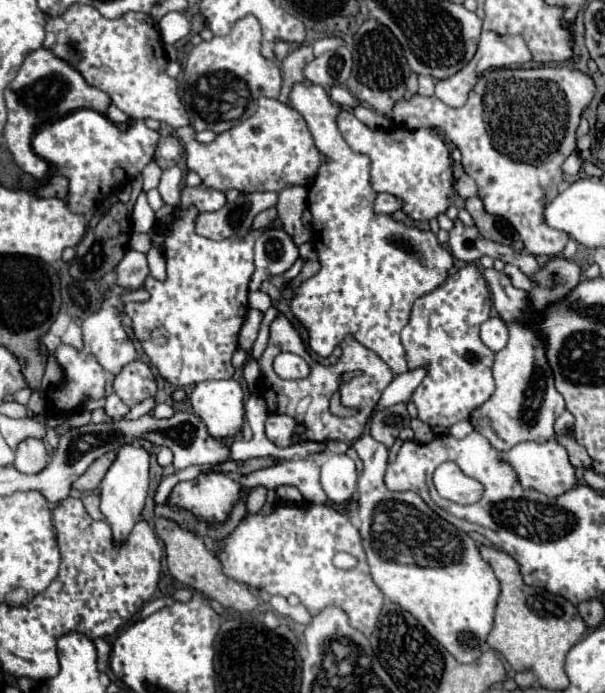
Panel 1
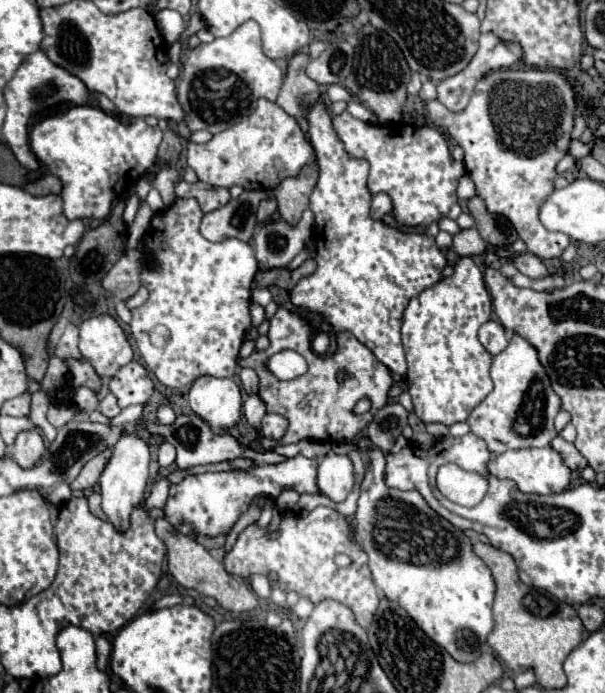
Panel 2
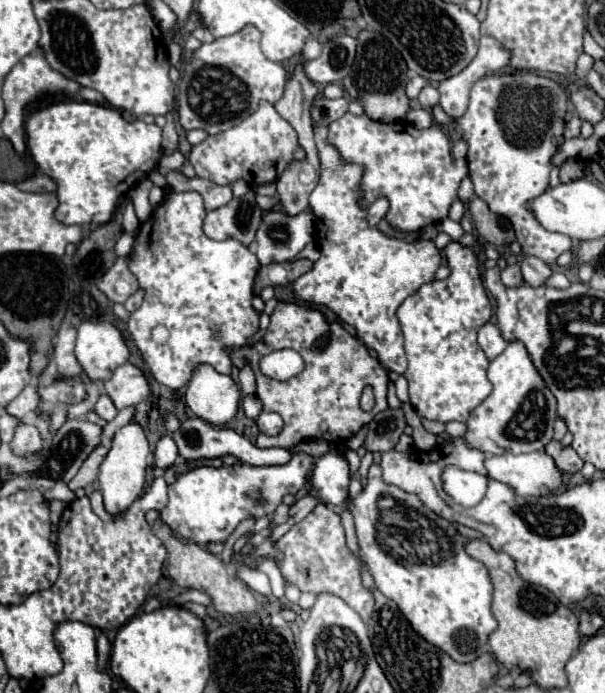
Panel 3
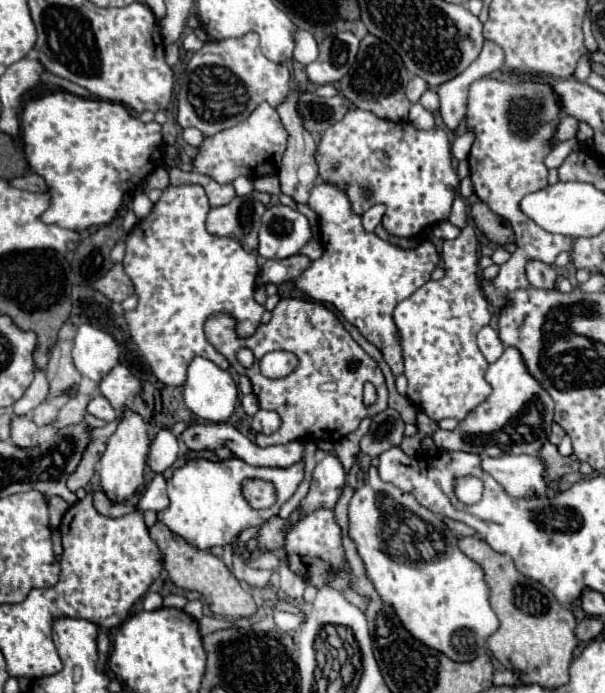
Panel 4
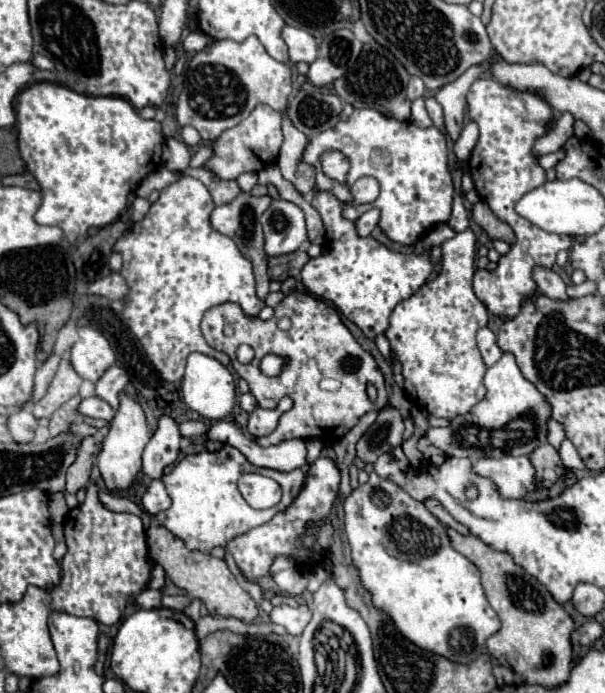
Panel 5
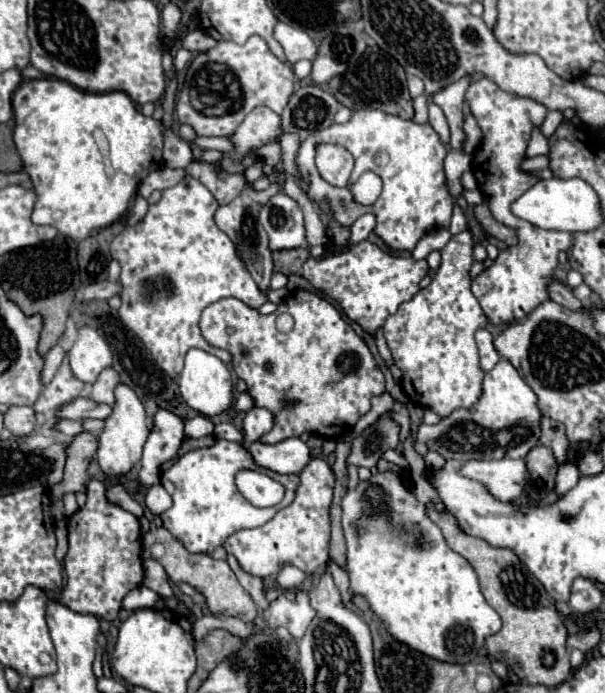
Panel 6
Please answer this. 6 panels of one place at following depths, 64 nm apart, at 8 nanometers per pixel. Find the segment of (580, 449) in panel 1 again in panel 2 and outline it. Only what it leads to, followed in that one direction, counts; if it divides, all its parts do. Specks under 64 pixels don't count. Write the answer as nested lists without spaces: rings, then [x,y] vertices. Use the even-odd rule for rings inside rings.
[[[556,436],[556,438],[552,440],[552,448],[562,454],[564,462],[566,462],[566,466],[568,466],[570,470],[582,470],[582,468],[588,466],[586,458],[576,450],[576,446],[574,446],[572,442],[566,442],[562,436]]]

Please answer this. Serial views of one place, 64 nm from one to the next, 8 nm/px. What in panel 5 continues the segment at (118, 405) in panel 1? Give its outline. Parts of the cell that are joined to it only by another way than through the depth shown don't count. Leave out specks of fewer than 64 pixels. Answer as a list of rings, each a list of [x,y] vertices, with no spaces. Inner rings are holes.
[[[96,396],[82,400],[82,404],[80,404],[78,412],[80,412],[82,416],[90,416],[90,418],[102,418],[102,420],[106,420],[106,422],[110,422],[110,420],[114,418],[114,410],[110,412],[108,402],[104,402],[102,398],[96,398]]]

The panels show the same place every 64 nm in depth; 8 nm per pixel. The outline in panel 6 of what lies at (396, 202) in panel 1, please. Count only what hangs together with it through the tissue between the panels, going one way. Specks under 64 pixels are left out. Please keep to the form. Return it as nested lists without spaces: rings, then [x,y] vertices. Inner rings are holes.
[[[364,214],[360,216],[354,224],[352,224],[352,234],[350,234],[350,242],[356,244],[356,242],[362,242],[368,238],[368,234],[374,230],[376,226],[376,216],[374,214]]]

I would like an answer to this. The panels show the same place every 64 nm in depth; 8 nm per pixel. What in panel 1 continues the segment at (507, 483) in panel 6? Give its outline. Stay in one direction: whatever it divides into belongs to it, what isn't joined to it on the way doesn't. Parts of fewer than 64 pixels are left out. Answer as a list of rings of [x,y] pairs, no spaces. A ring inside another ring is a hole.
[[[556,436],[550,438],[548,442],[520,442],[510,452],[504,454],[504,460],[512,464],[524,488],[534,488],[538,492],[544,492],[546,496],[556,498],[576,484],[576,470],[568,460],[566,448],[556,440]]]

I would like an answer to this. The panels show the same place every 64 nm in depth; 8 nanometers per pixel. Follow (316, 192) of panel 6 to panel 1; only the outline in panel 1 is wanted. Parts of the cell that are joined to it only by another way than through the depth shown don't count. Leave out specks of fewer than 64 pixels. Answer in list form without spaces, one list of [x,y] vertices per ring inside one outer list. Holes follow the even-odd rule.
[[[342,110],[338,114],[338,128],[348,146],[356,152],[368,154],[372,160],[372,188],[376,192],[388,192],[404,200],[404,212],[414,220],[432,220],[452,204],[452,158],[442,140],[434,130],[372,130],[362,124],[352,112]]]

